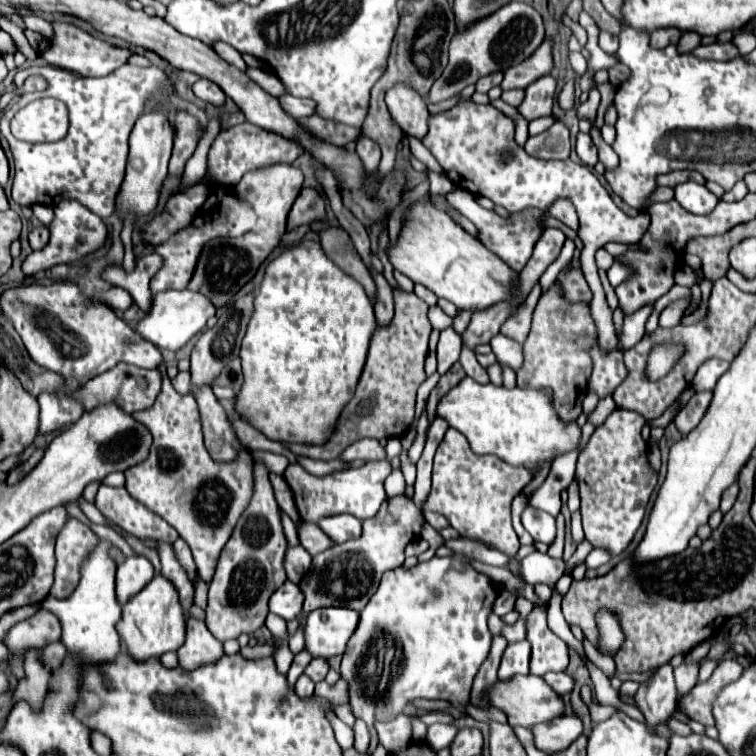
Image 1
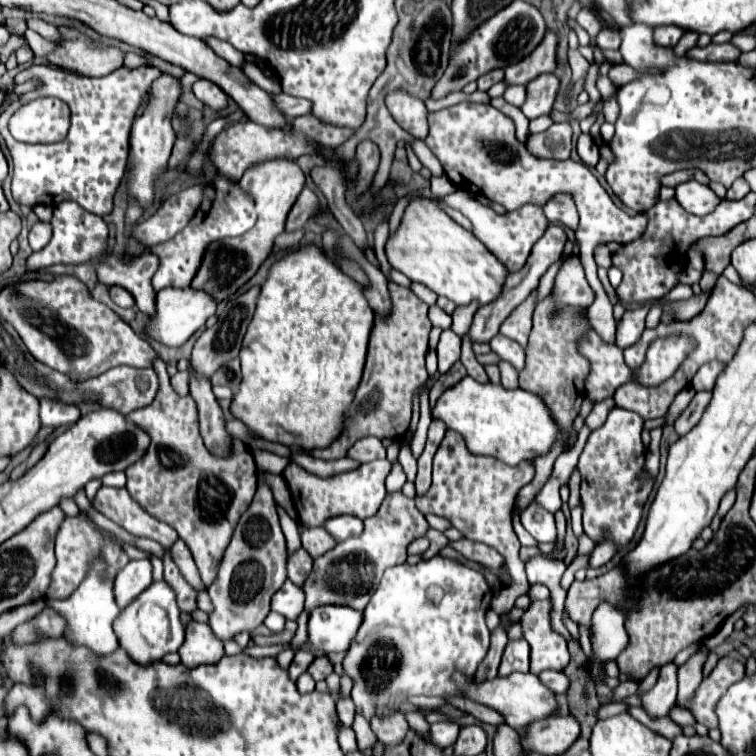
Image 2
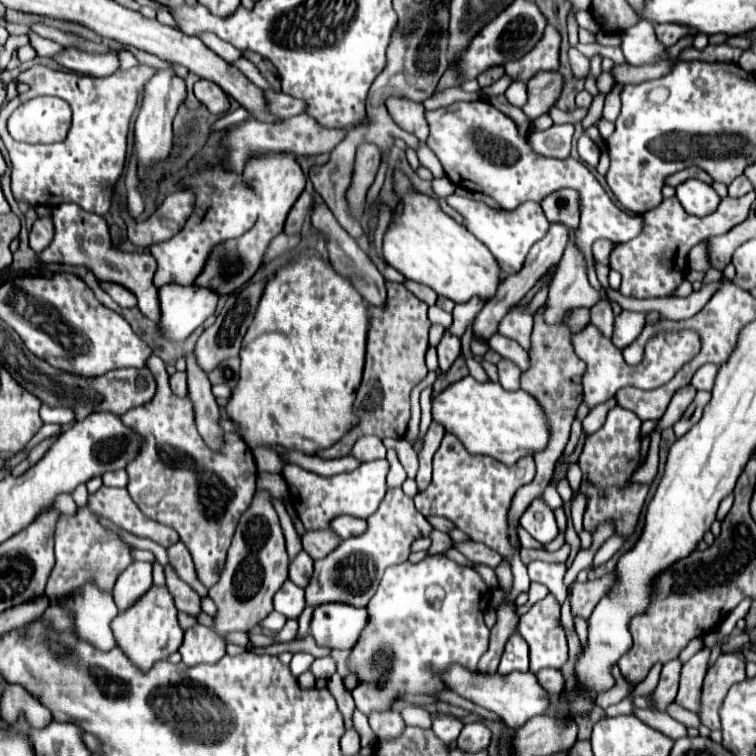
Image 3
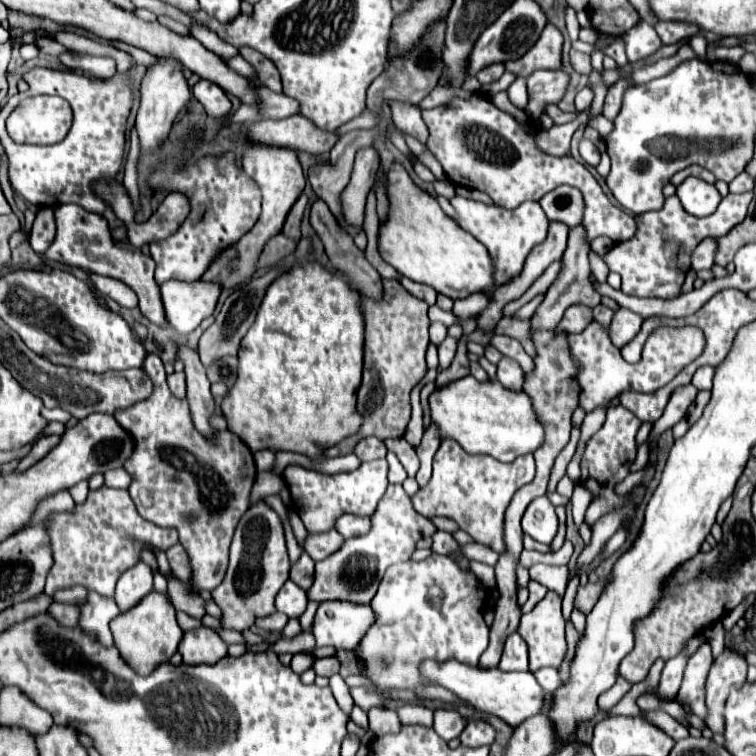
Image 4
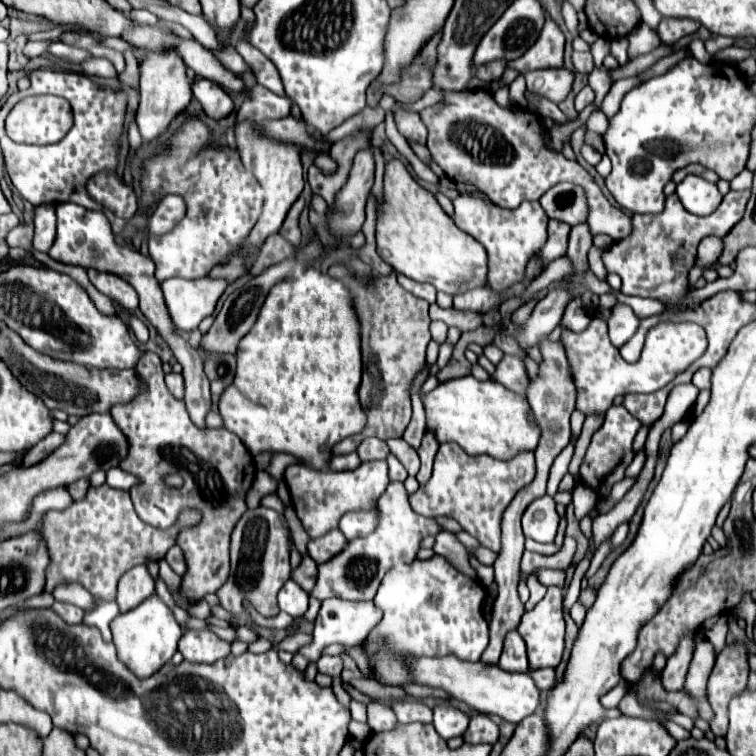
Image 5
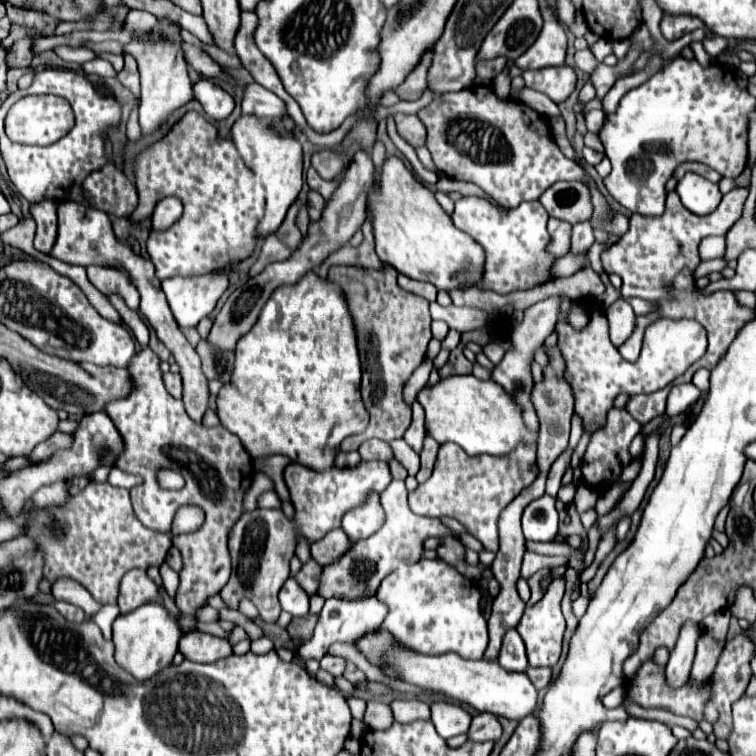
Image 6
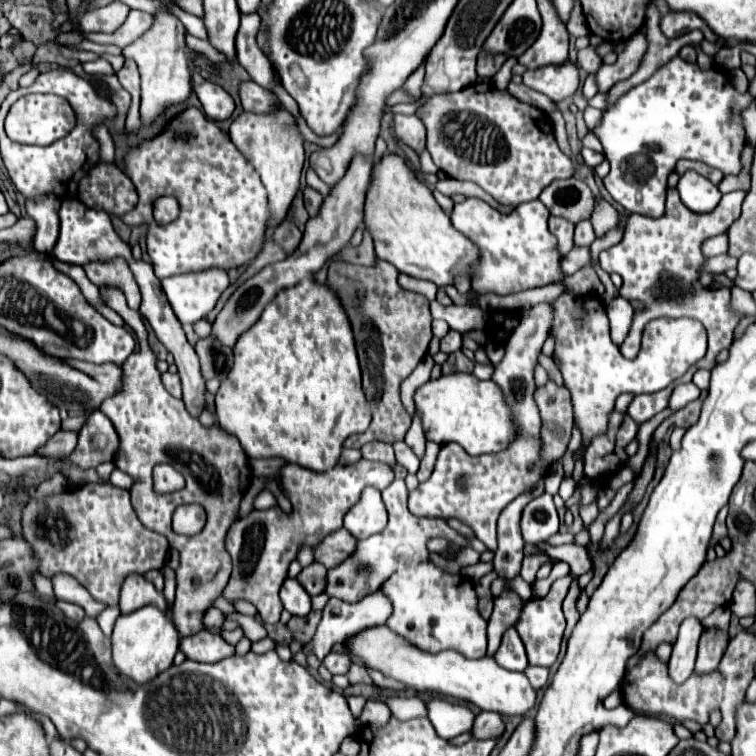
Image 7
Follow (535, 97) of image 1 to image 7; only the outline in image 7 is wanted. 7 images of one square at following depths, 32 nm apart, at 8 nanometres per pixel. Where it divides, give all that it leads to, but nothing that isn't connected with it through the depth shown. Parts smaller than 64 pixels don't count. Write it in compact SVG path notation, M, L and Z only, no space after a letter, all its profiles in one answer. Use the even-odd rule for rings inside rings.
M570 62L560 66L546 66L538 70L526 70L522 74L524 84L546 94L556 104L566 100L578 90L578 68Z

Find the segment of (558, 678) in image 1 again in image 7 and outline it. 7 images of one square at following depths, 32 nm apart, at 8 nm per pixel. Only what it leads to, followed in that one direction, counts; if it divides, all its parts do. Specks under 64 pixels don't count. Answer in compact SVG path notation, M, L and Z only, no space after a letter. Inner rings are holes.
M528 666L528 668L524 670L524 674L528 676L530 684L532 684L536 690L542 690L542 688L548 684L550 670L548 670L548 668L542 668L542 666Z

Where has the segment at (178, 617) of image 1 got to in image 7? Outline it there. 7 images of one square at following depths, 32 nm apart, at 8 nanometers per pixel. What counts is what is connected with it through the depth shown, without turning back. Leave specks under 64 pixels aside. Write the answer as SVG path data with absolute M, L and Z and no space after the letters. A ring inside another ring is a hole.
M152 604L142 606L130 614L122 614L114 624L114 634L112 634L114 664L124 674L132 676L132 680L144 684L154 676L158 676L162 670L172 666L174 654L178 652L178 642L180 642L180 634L172 618L164 610Z

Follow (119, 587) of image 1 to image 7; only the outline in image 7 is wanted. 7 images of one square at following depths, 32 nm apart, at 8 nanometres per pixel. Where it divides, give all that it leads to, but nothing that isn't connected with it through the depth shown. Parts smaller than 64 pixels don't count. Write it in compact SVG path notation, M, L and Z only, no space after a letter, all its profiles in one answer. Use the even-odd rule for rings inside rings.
M132 572L126 576L122 590L120 590L120 612L128 614L144 604L156 604L158 608L166 610L166 600L150 580L144 578L140 572Z

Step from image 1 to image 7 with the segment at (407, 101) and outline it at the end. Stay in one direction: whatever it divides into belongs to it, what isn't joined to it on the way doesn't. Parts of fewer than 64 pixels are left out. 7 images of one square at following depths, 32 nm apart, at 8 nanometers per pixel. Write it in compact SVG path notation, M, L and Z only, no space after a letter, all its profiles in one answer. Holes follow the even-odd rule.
M396 114L394 116L394 130L396 136L406 142L410 148L414 148L416 152L420 152L426 144L426 128L420 122L418 116L404 116L404 114Z

